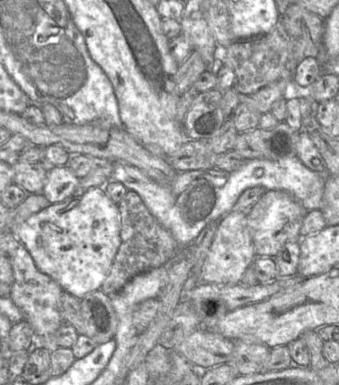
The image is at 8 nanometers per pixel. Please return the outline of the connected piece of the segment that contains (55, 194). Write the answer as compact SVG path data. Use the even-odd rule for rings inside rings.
M67 166L48 167L42 194L50 204L71 199L79 192L79 180Z

